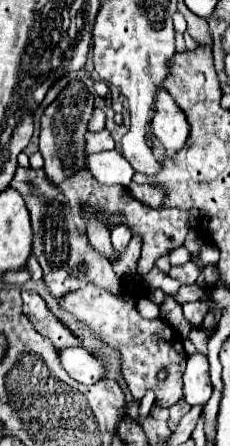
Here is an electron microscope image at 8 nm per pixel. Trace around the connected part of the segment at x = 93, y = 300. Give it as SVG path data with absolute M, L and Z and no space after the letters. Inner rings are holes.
M129 277L123 279L123 291L129 299L121 299L119 295L97 287L95 283L87 283L83 289L69 291L59 299L59 307L69 311L73 317L77 317L81 323L85 323L87 329L91 329L97 339L101 339L105 345L119 351L121 359L121 373L127 383L127 389L131 391L133 399L141 402L146 391L155 393L155 403L159 407L171 407L183 397L183 367L185 367L185 349L183 339L177 335L177 331L159 319L145 319L141 317L137 309L139 297L145 297L145 285L141 281L131 281ZM160 370L167 372L167 381L159 381L157 374Z

